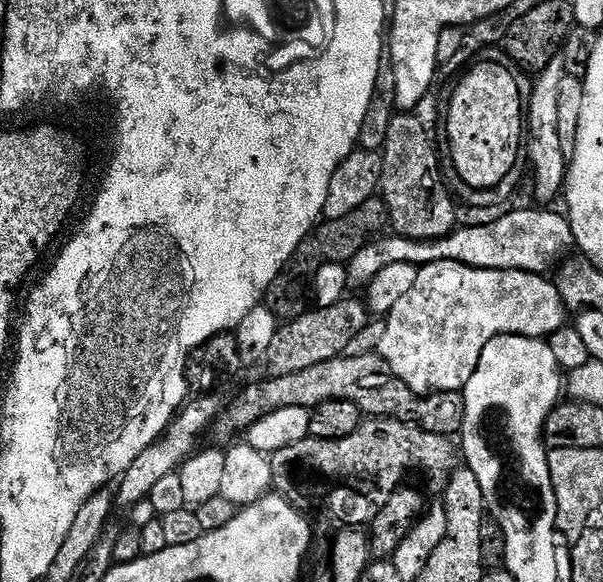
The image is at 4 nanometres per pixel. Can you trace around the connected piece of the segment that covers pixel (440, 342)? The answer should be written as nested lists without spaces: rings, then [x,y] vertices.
[[[436,261],[433,264],[424,265],[424,267],[418,271],[417,277],[415,278],[415,286],[411,286],[409,293],[396,304],[395,310],[389,312],[387,319],[384,321],[384,324],[386,323],[385,329],[381,332],[379,355],[387,362],[387,366],[391,368],[393,373],[405,382],[412,392],[417,393],[418,396],[426,397],[438,392],[460,393],[468,379],[475,374],[484,347],[487,346],[492,339],[496,338],[496,336],[519,335],[548,338],[552,332],[559,330],[566,323],[565,316],[567,317],[567,309],[565,303],[559,298],[559,290],[557,289],[556,283],[544,275],[520,272],[517,269],[477,269],[460,264],[457,261]]]

